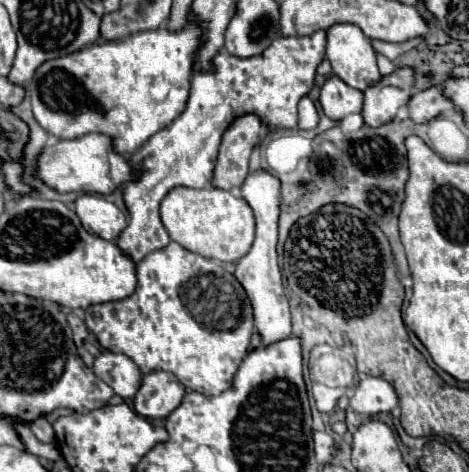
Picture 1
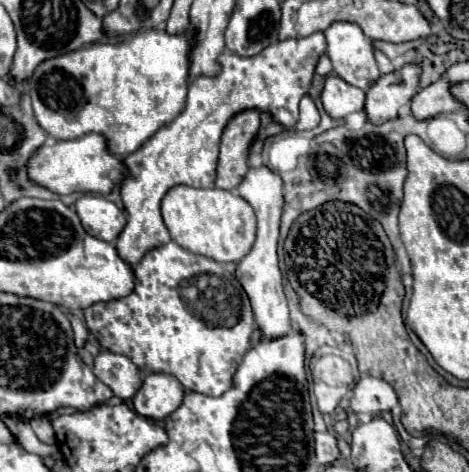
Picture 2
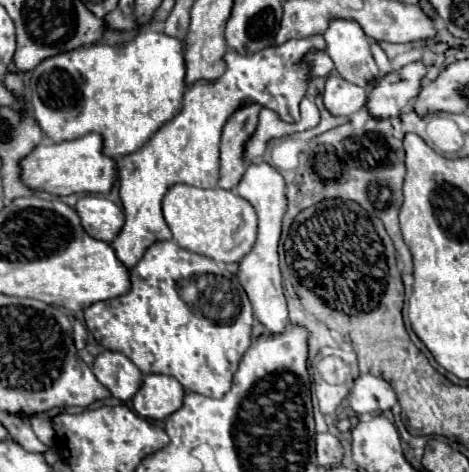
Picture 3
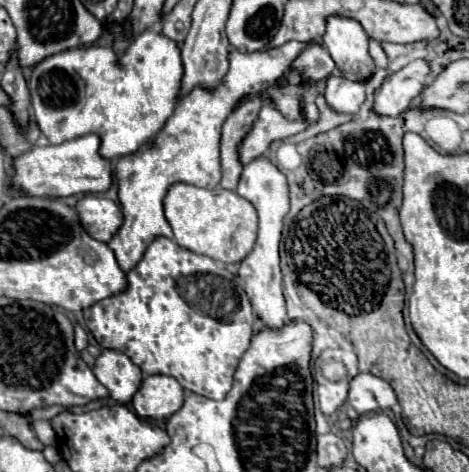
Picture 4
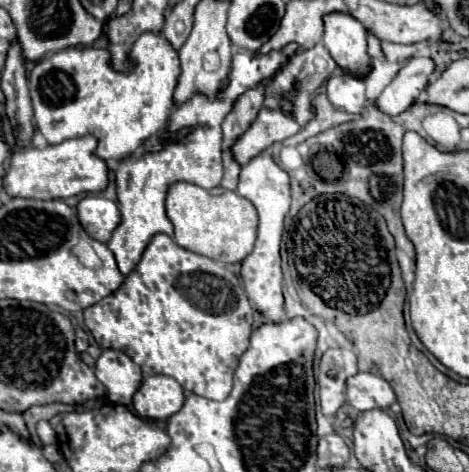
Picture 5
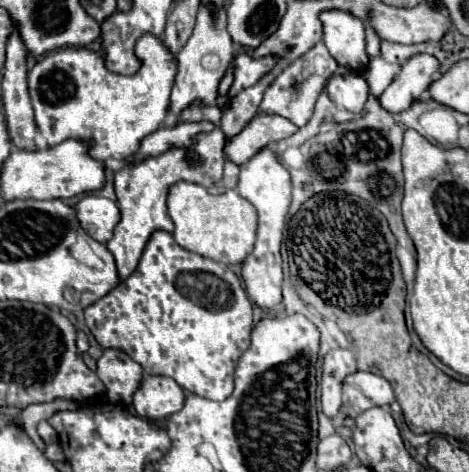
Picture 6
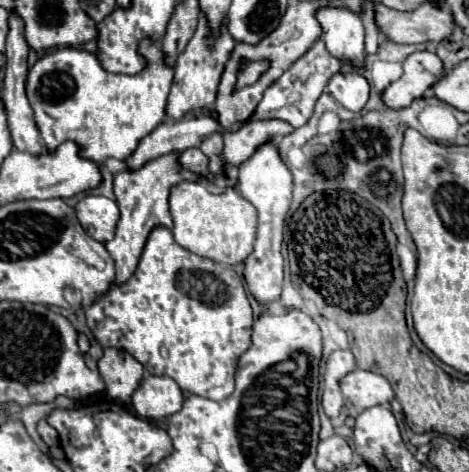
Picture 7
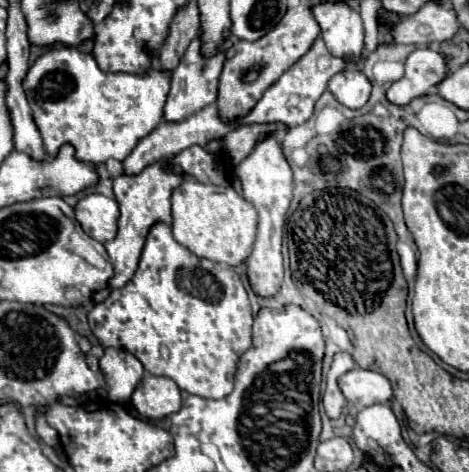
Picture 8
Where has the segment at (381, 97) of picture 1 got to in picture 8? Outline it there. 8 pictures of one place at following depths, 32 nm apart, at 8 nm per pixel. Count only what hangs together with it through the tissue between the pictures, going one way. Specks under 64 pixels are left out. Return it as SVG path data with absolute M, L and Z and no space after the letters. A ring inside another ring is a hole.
M422 48L422 50L414 50L406 58L404 70L406 70L404 76L386 90L386 100L394 106L406 106L406 104L410 104L410 100L424 96L428 90L432 90L436 84L440 84L440 80L446 78L446 60L436 50Z

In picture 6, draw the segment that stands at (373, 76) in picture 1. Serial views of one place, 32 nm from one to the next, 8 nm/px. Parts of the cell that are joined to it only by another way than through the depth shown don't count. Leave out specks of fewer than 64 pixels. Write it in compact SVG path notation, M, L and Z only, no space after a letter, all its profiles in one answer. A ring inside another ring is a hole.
M330 10L322 12L320 20L324 24L322 42L330 50L332 58L354 72L364 72L368 66L364 24L350 12Z

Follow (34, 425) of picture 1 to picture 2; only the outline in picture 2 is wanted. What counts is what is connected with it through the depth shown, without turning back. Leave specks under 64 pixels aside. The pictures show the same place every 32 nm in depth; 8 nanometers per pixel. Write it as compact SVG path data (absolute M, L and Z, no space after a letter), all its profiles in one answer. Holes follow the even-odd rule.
M40 416L40 418L34 418L30 420L30 426L34 430L34 434L38 436L38 440L46 442L46 444L54 444L56 438L54 438L54 428L50 424L50 420L46 416Z

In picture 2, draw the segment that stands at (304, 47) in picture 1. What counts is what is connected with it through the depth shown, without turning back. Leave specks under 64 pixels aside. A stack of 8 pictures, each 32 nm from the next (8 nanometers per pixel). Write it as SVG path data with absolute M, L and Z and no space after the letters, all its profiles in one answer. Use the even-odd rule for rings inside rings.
M324 32L274 42L264 48L264 52L248 58L224 50L218 56L220 72L216 76L198 76L190 82L188 100L178 118L160 128L142 148L124 158L128 172L122 182L122 202L128 224L116 238L116 248L126 262L138 264L146 252L170 242L168 228L160 216L160 202L170 188L178 184L192 188L214 186L220 136L232 116L256 108L258 112L270 114L274 122L286 128L296 126L298 102L308 92L314 68L324 50Z

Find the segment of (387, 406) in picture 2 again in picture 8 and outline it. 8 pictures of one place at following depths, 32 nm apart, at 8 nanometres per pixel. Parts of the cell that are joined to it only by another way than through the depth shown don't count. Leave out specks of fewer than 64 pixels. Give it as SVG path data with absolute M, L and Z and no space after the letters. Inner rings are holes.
M354 368L346 372L340 380L340 390L344 398L358 406L372 406L372 404L386 404L392 400L392 388L388 378L378 372Z

